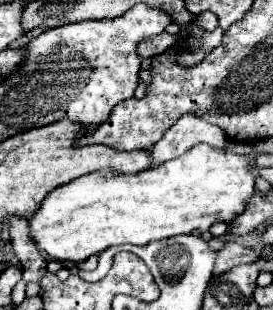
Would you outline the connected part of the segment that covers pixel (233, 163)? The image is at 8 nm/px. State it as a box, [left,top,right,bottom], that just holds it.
[28,144,256,262]

